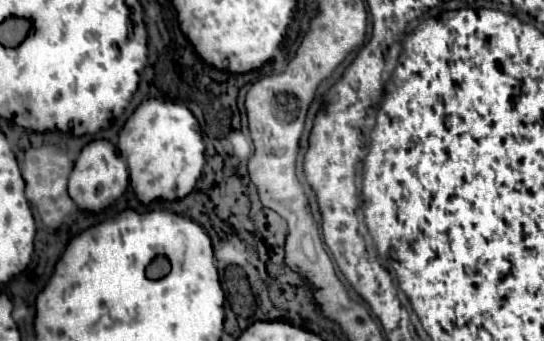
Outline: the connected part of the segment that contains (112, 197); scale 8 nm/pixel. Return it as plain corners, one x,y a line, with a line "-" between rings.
91,141
79,153
75,167
69,177
69,197
77,203
81,211
103,211
111,207
127,189
129,185
129,171
127,163
115,151
109,141

